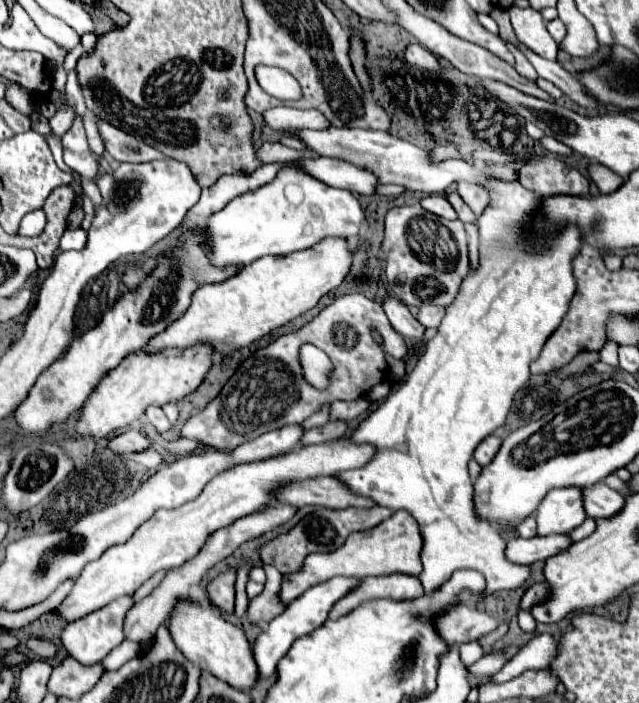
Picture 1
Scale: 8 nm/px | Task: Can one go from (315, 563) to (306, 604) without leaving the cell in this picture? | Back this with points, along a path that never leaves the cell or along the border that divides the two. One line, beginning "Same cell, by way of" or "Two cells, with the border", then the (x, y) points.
Two cells, with the border (286, 605), (302, 596), (302, 594), (305, 594), (306, 590), (309, 590), (312, 586), (326, 582), (326, 580), (334, 576), (349, 576), (362, 579)

